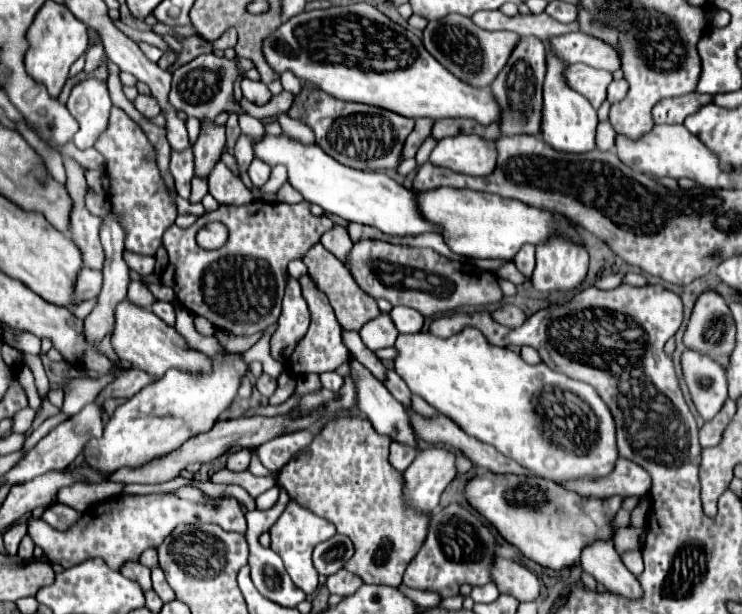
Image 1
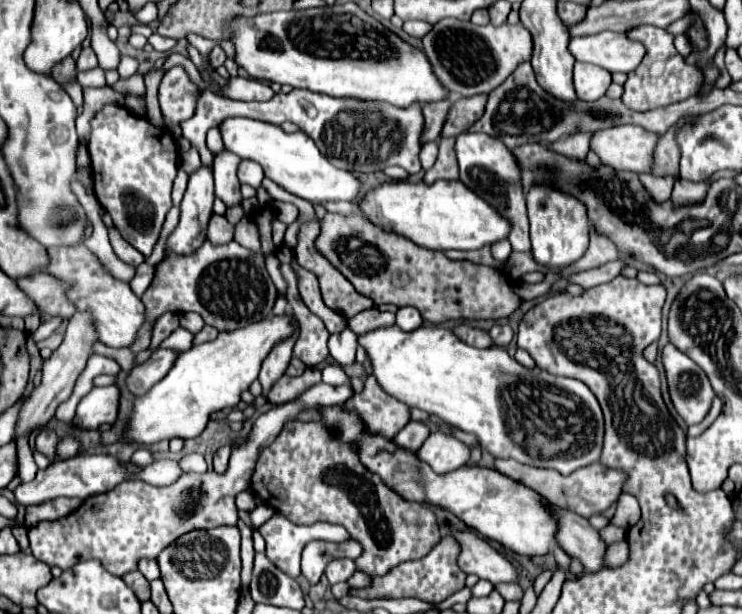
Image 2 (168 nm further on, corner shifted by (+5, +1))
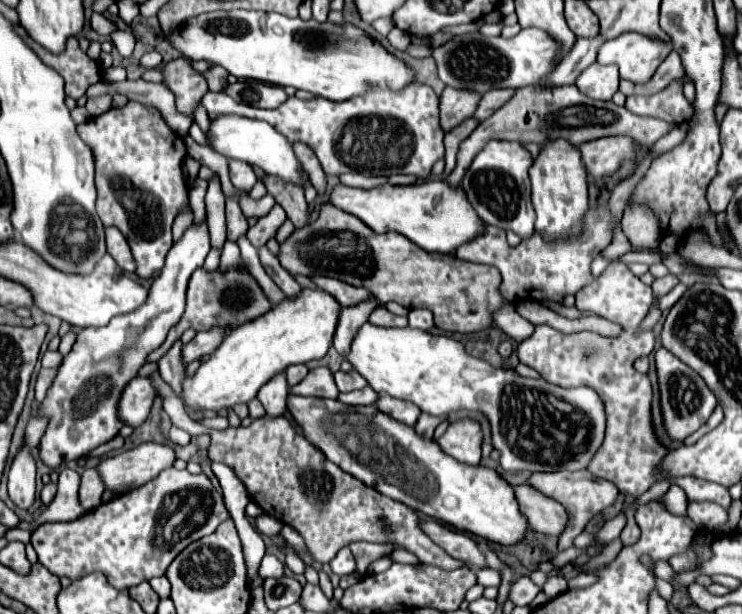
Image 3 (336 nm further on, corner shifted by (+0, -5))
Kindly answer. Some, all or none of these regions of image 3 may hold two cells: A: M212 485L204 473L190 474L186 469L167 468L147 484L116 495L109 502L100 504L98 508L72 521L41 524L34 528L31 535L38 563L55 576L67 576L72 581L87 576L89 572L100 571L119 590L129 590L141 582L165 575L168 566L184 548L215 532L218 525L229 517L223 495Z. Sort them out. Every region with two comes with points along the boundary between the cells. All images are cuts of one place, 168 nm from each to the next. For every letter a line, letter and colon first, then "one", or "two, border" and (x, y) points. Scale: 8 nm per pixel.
A: one

